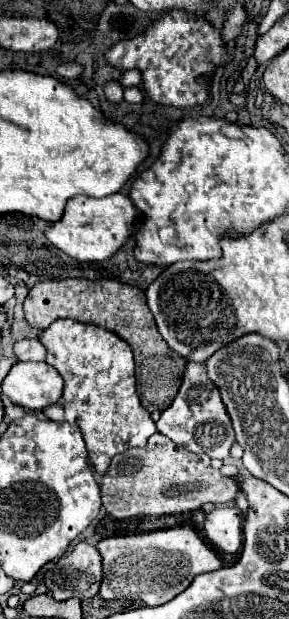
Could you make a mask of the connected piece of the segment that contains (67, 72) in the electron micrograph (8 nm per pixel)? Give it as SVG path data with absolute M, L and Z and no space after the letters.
M63 62L63 64L59 64L57 66L57 70L55 70L55 74L59 76L59 78L77 78L79 74L81 74L81 66L77 64L77 62Z

